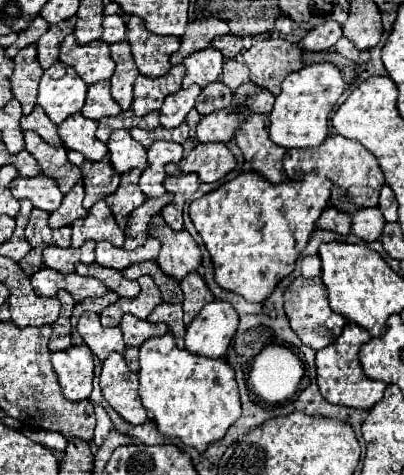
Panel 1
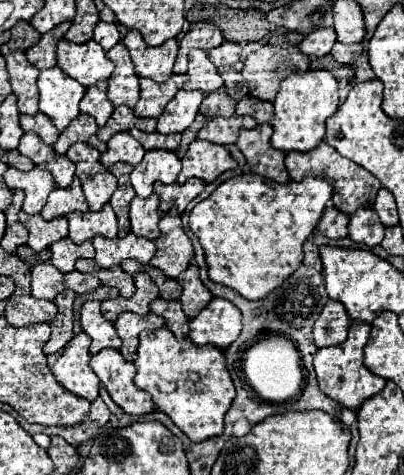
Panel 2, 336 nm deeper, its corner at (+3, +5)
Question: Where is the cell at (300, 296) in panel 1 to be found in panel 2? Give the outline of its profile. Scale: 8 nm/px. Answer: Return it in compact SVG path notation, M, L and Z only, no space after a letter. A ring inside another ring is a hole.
M327 301L323 307L319 319L313 325L313 339L317 347L331 347L343 343L347 337L347 329L351 325L351 319L345 311L345 307L337 301Z

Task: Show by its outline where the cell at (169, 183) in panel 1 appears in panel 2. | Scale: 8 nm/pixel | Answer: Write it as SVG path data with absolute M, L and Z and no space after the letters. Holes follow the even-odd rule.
M195 177L187 179L183 185L179 185L179 183L171 183L171 185L155 183L155 193L161 199L159 209L165 213L171 207L175 207L179 213L183 213L187 203L191 199L195 199L203 191L203 187L205 187L205 183L201 179L195 179Z

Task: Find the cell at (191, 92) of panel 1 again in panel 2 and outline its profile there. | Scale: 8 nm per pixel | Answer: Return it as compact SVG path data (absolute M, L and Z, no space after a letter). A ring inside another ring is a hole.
M181 89L177 93L177 97L173 97L167 103L165 111L161 113L157 131L163 133L163 135L185 131L195 121L195 115L199 111L199 105L201 105L203 97L205 95L199 93L199 91L183 91Z

